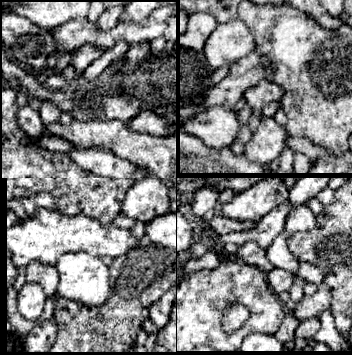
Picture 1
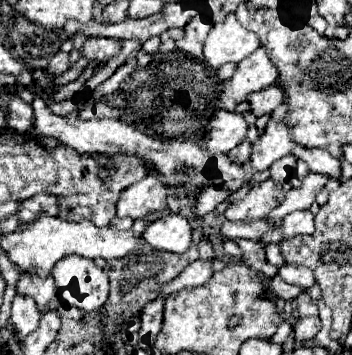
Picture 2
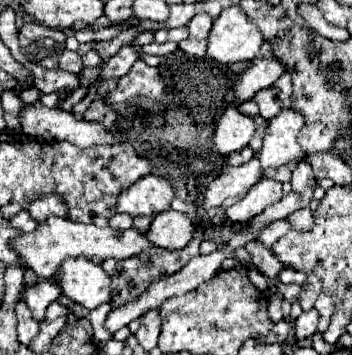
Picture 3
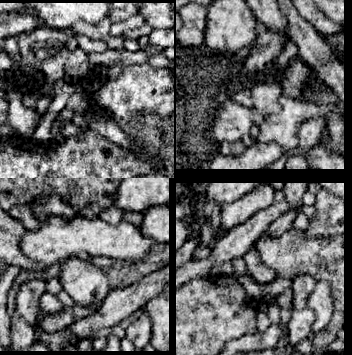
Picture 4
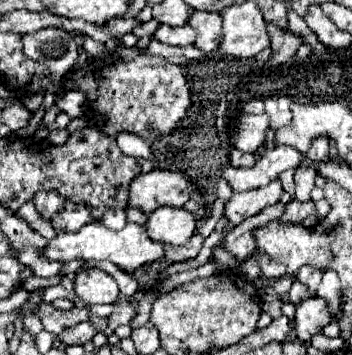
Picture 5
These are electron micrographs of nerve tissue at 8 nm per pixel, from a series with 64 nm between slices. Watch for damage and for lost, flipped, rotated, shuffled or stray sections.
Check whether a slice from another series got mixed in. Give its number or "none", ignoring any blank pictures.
none

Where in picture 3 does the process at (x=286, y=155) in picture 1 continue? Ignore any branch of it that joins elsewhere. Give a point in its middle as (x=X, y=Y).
(x=283, y=174)

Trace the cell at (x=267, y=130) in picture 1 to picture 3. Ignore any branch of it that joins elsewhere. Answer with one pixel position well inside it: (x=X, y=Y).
(x=281, y=145)

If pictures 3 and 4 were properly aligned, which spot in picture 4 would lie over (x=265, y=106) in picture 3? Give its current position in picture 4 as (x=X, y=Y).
(x=257, y=97)

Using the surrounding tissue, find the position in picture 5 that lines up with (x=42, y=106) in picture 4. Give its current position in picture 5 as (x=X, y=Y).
(x=44, y=104)

